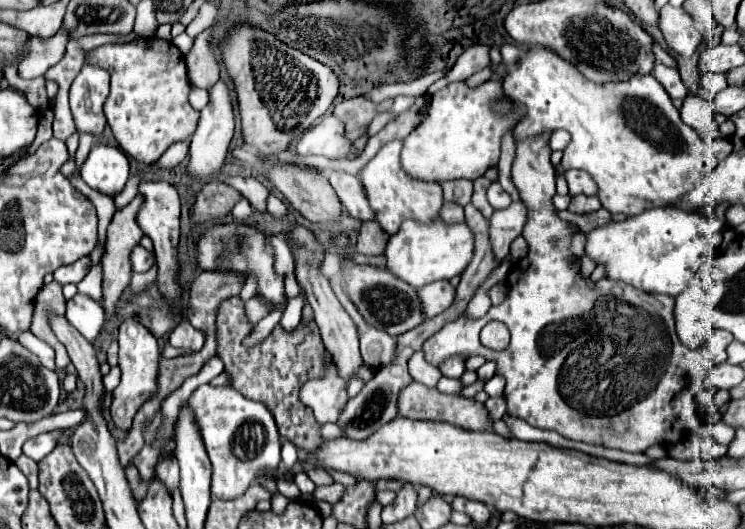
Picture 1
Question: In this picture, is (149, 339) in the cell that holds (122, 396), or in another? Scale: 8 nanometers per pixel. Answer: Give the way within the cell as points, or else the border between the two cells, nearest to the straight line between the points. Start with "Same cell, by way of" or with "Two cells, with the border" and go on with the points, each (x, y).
Same cell, by way of (139, 366)

